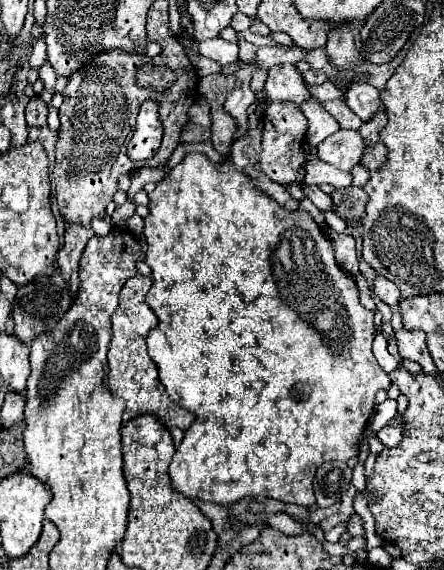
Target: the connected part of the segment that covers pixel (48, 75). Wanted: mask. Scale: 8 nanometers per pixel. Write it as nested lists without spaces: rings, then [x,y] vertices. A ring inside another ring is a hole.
[[[48,60],[44,62],[44,66],[42,66],[38,72],[40,72],[40,80],[44,82],[44,86],[48,86],[48,88],[54,86],[54,82],[56,82],[56,72],[54,72],[54,68],[50,66]]]

